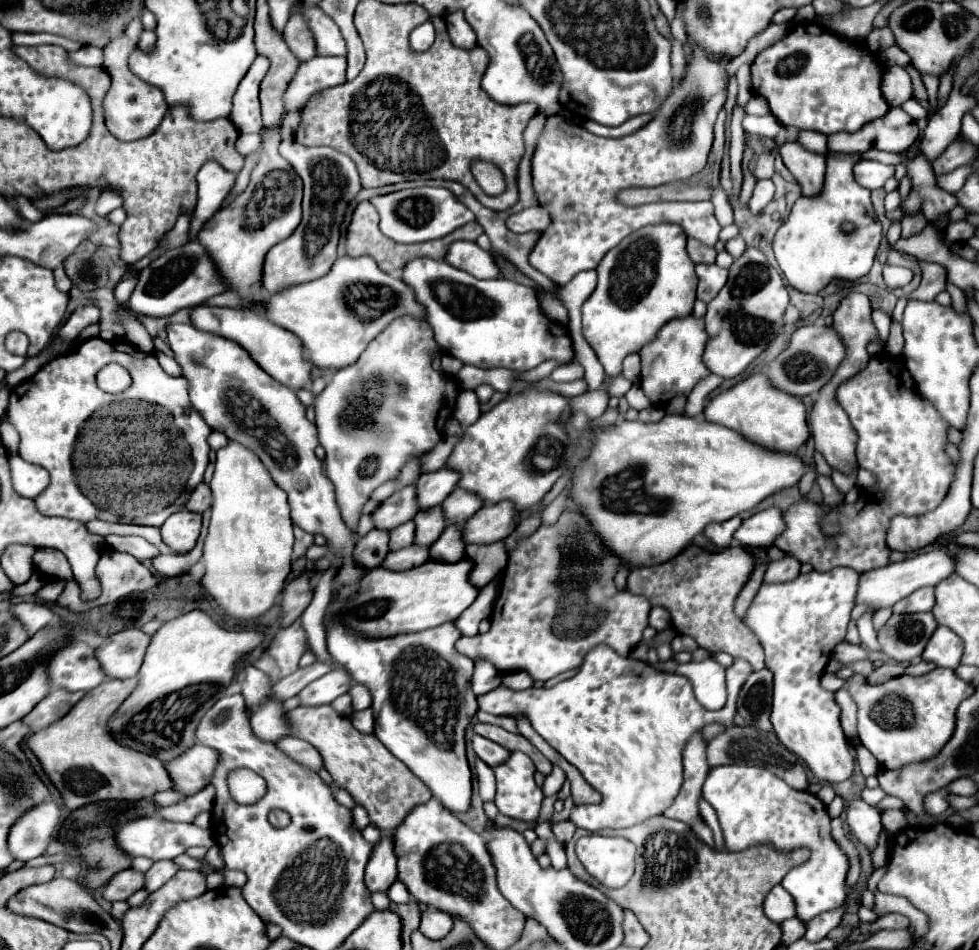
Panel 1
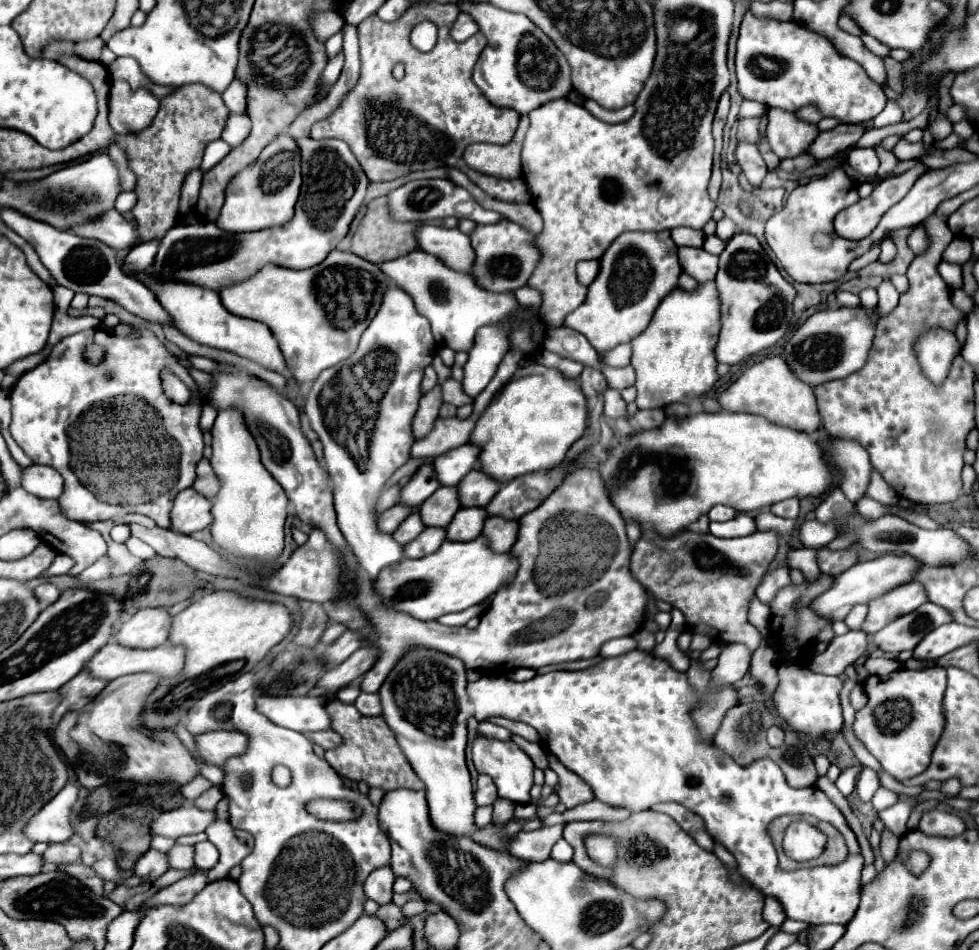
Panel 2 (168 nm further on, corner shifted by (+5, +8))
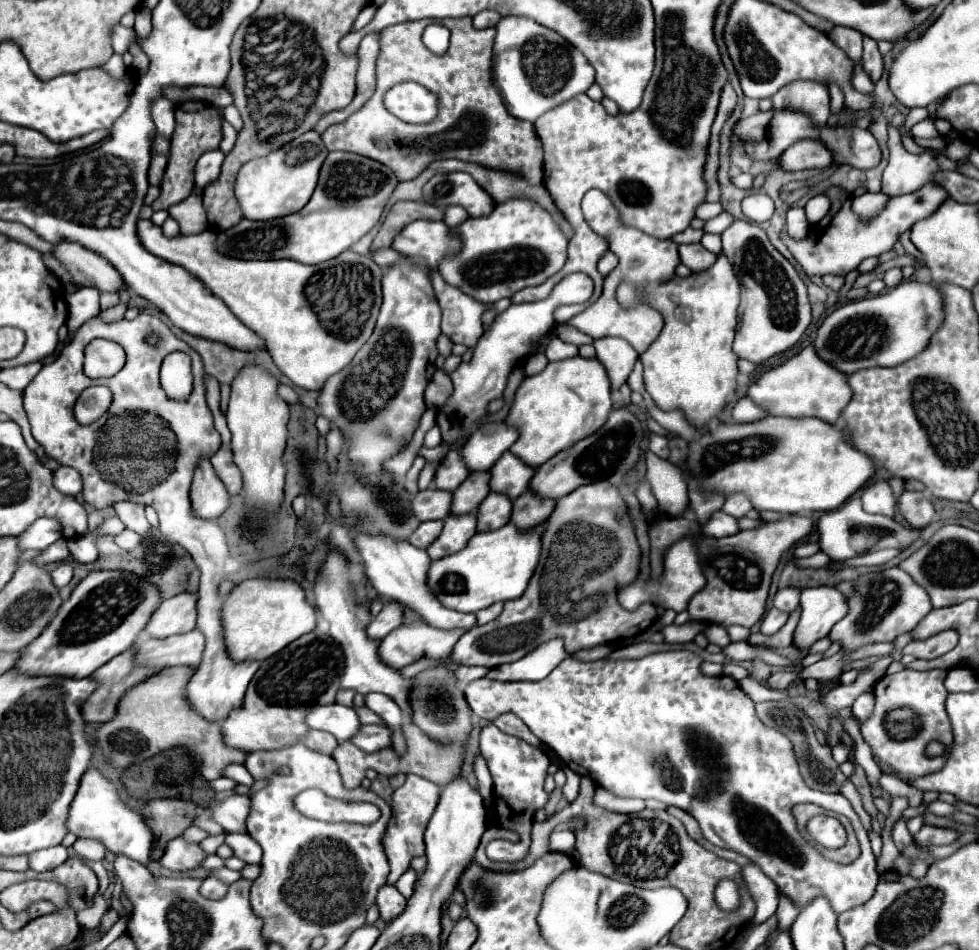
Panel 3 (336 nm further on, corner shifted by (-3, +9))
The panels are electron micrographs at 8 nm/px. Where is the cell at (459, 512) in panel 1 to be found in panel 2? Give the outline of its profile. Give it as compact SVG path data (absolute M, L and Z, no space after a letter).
M472 469L462 481L460 481L460 503L462 507L486 507L492 497L500 491L502 483L488 477L480 469Z

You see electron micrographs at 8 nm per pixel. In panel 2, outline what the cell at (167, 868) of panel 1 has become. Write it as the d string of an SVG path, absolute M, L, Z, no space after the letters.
M174 845L168 851L170 867L172 869L190 869L194 867L194 847L192 845Z

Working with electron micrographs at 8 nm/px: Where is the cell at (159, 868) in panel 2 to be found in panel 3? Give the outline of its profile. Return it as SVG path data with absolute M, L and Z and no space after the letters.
M174 838L172 842L168 842L160 864L172 872L186 872L198 868L204 858L206 854L198 844L188 844L182 838Z

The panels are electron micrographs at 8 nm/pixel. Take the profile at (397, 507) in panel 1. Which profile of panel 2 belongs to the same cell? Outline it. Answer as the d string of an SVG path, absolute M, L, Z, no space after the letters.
M424 463L412 475L410 483L402 487L400 503L410 505L410 507L420 507L420 503L424 503L424 499L428 499L438 487L440 487L440 483L436 479L434 465L432 463Z

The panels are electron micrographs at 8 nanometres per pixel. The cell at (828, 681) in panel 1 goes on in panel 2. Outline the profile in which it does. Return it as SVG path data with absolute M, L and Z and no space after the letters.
M848 631L842 637L834 637L824 653L814 655L808 661L808 669L814 673L822 673L822 675L842 675L846 671L846 667L854 665L860 657L866 655L866 651L868 651L868 635L862 631Z

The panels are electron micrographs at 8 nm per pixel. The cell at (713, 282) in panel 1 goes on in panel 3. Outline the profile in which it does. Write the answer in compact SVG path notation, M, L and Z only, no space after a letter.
M686 244L686 246L680 246L680 260L692 272L708 270L708 266L712 266L712 262L716 262L716 258L718 256L712 254L712 252L708 252L702 244Z

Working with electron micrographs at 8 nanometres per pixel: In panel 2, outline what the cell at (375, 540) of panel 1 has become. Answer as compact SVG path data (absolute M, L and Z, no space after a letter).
M394 505L390 509L386 509L382 515L380 515L380 529L382 531L388 531L388 533L394 533L398 529L398 525L412 513L416 513L418 507L408 507L408 505Z

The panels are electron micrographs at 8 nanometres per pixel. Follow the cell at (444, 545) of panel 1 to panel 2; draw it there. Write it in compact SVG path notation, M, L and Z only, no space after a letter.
M464 507L456 513L456 519L446 527L448 541L472 541L480 537L488 511L484 507Z

